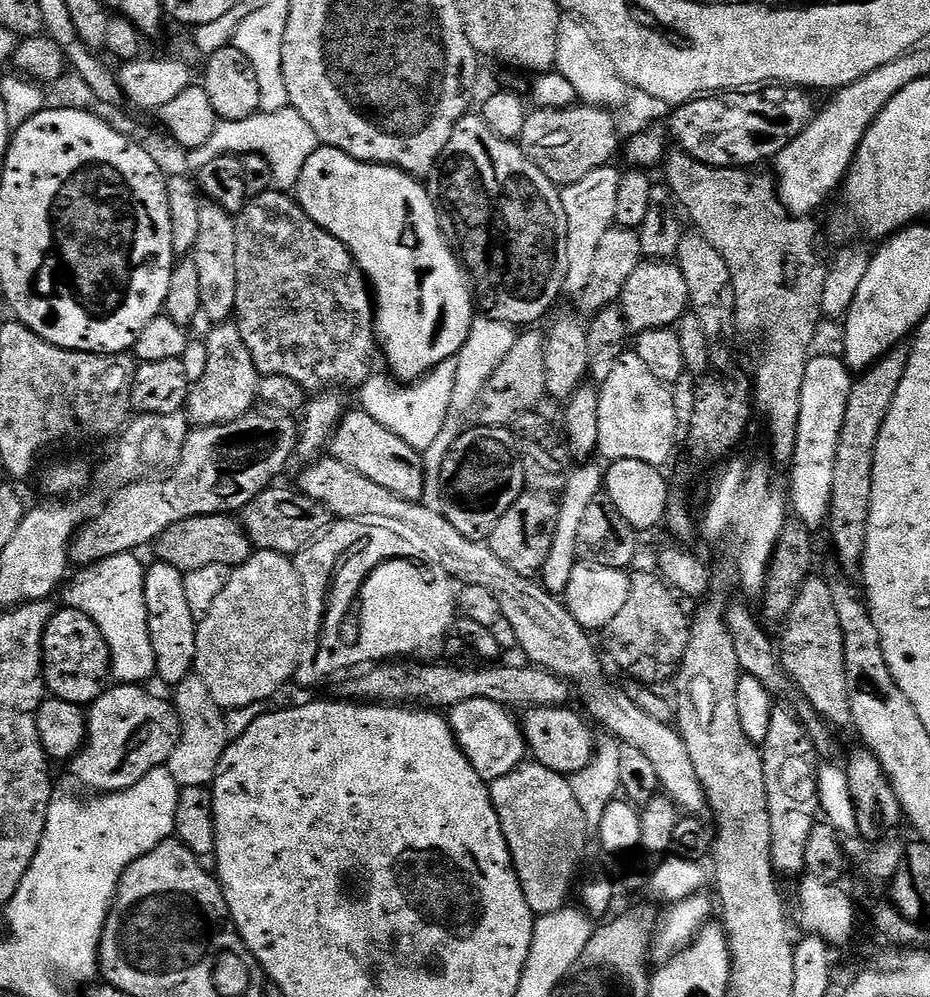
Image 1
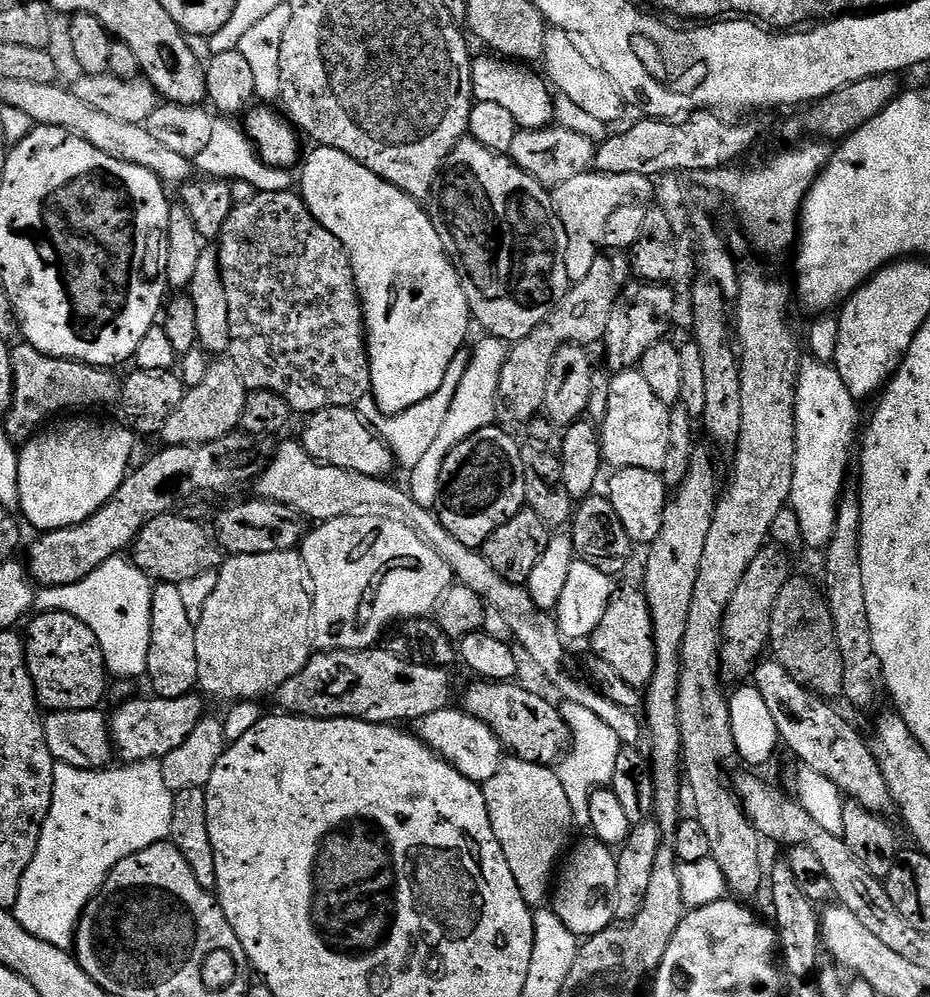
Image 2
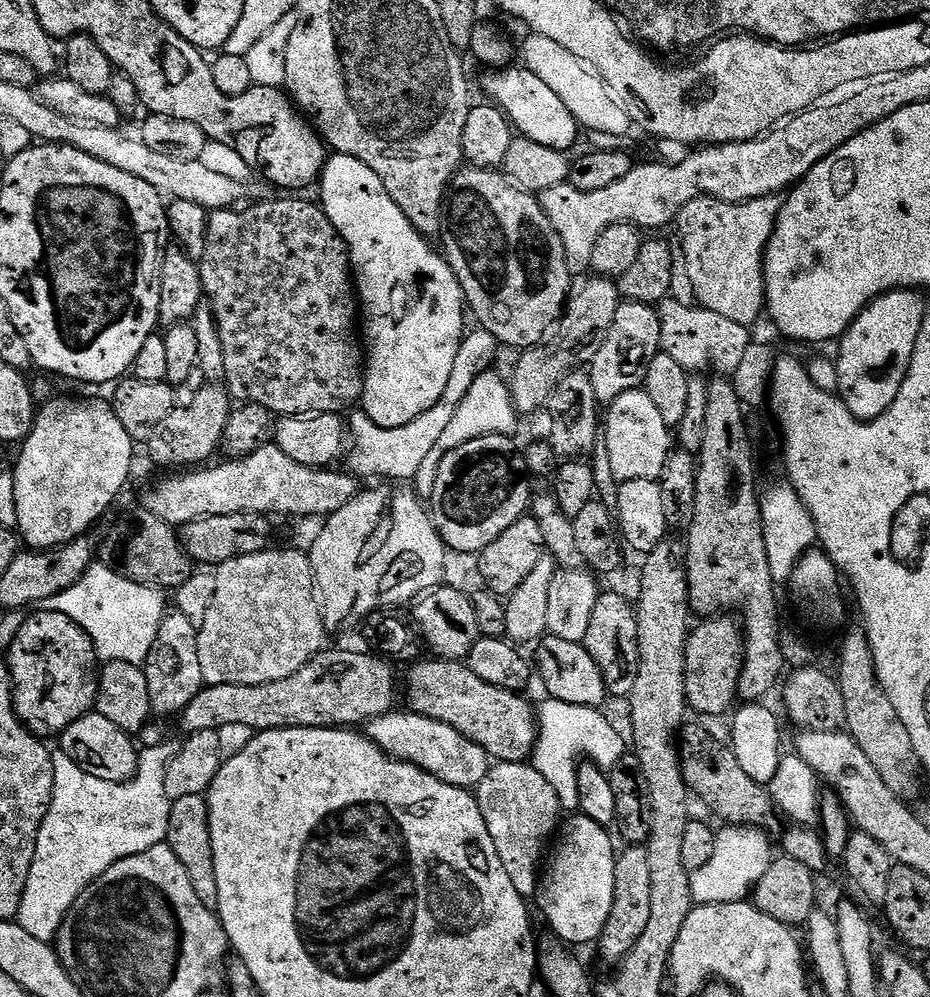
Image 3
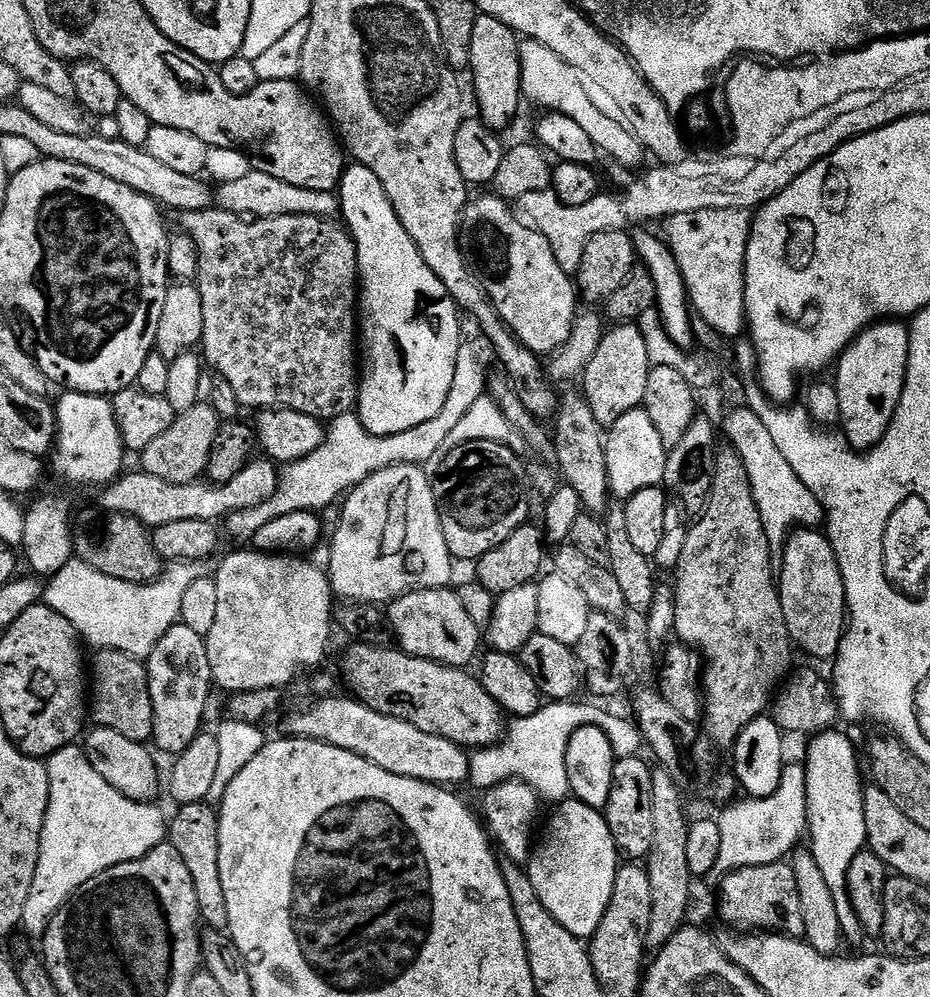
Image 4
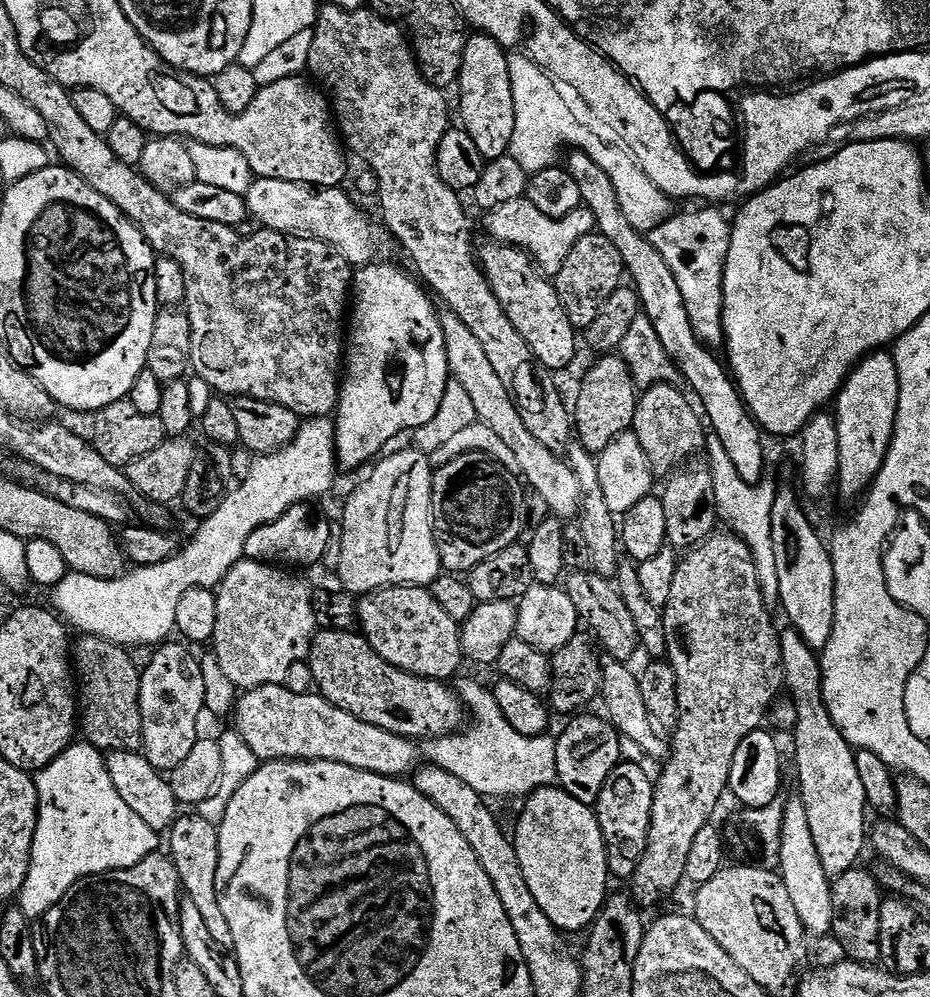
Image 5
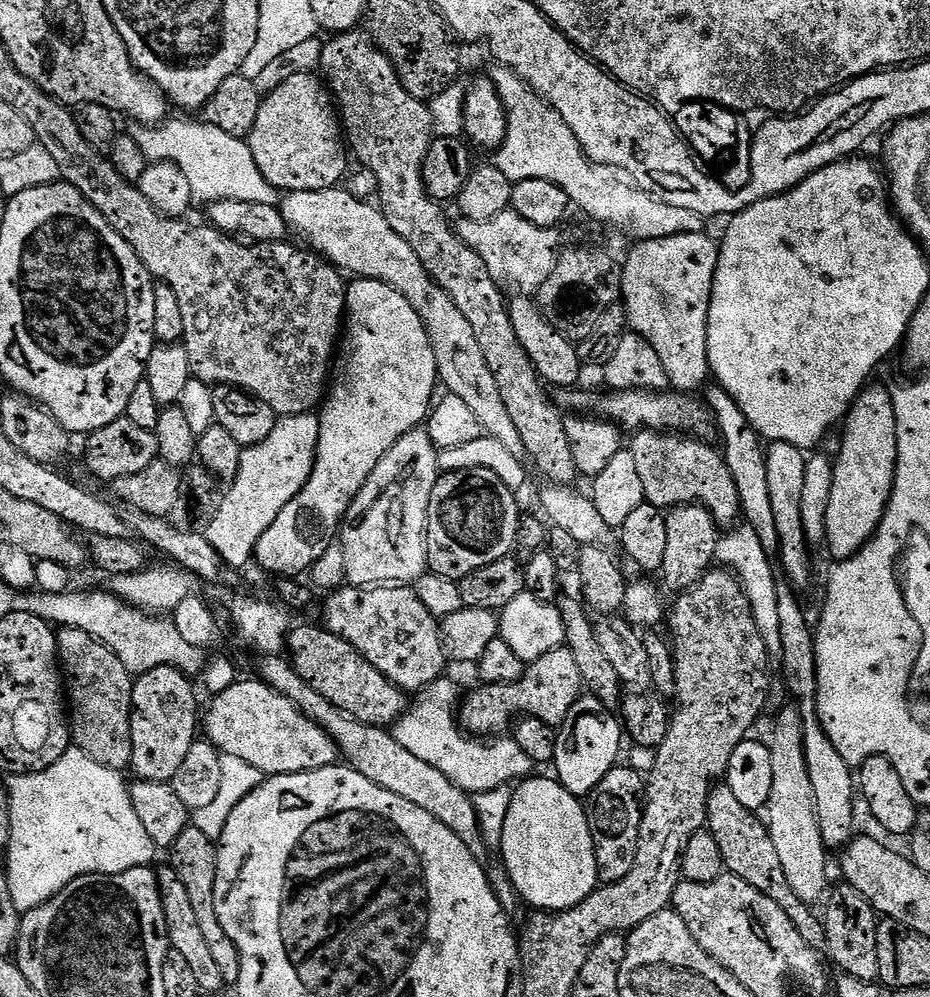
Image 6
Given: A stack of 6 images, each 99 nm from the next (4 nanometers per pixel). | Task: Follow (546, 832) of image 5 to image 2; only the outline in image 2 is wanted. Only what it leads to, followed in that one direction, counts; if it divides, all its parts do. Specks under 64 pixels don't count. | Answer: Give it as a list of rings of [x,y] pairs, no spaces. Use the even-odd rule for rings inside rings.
[[[587,839],[567,853],[550,896],[552,911],[562,918],[566,930],[570,930],[577,938],[587,938],[613,927],[616,903],[621,899],[618,894],[617,853],[600,840]]]

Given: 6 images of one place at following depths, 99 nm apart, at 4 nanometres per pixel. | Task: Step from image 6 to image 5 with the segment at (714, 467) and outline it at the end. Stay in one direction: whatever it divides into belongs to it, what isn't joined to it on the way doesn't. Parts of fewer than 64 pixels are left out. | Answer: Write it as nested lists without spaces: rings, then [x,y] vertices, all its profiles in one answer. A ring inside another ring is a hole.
[[[675,383],[655,385],[648,391],[641,391],[636,401],[636,413],[634,414],[631,431],[635,432],[638,442],[642,442],[642,450],[646,450],[646,458],[650,458],[650,466],[657,477],[664,475],[664,477],[667,477],[669,474],[675,473],[681,467],[680,460],[689,459],[688,461],[691,461],[693,459],[691,456],[705,447],[705,421],[698,411],[697,405],[691,400],[692,405],[679,392],[678,388]]]

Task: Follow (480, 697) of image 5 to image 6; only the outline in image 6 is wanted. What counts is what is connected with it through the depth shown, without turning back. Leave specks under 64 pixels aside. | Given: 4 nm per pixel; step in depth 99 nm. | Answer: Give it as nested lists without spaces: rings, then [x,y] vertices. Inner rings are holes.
[[[449,678],[435,680],[429,688],[420,689],[407,713],[406,720],[412,723],[412,733],[403,737],[406,750],[418,754],[422,762],[430,762],[454,786],[469,794],[489,792],[503,784],[512,784],[531,777],[534,765],[530,754],[518,746],[518,742],[508,734],[495,738],[477,738],[469,734],[457,720],[457,712],[462,703],[462,691]]]

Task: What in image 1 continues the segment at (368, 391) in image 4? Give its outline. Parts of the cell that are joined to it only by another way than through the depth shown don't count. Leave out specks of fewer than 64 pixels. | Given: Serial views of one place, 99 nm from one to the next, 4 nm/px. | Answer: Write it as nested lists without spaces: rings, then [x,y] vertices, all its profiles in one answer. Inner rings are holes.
[[[321,146],[302,166],[302,174],[298,178],[294,189],[295,199],[306,210],[306,214],[318,226],[322,226],[334,238],[338,238],[350,249],[355,256],[360,271],[364,273],[371,291],[374,293],[374,319],[376,321],[376,335],[379,347],[388,355],[388,364],[392,367],[391,375],[400,382],[411,382],[419,380],[421,376],[427,376],[433,368],[437,368],[442,362],[453,359],[462,350],[466,338],[472,329],[474,319],[474,292],[470,287],[469,277],[466,275],[457,255],[452,247],[448,245],[448,239],[444,237],[444,231],[440,229],[440,219],[436,213],[436,203],[432,201],[429,189],[424,188],[419,179],[411,176],[409,172],[403,172],[400,168],[391,168],[389,164],[368,164],[364,160],[355,160],[353,156],[348,156],[342,150]]]

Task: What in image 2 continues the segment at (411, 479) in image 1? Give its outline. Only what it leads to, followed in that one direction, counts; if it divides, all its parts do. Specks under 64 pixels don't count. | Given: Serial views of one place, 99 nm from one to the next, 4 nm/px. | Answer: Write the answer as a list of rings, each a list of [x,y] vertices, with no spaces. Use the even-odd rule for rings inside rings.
[[[334,406],[311,413],[308,425],[304,428],[302,443],[306,454],[319,464],[338,466],[342,470],[354,470],[358,474],[370,474],[381,478],[391,477],[392,468],[397,467],[395,456],[388,443],[368,425],[367,419],[356,408]]]

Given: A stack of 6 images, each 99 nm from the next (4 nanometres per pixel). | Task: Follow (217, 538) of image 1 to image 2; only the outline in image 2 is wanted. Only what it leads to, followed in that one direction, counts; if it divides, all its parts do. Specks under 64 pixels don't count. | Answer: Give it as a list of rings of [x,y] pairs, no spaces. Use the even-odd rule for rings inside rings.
[[[169,514],[154,518],[136,535],[130,549],[131,563],[161,584],[181,584],[198,574],[206,574],[219,569],[226,559],[220,541],[211,531],[208,532],[196,520],[181,514]]]

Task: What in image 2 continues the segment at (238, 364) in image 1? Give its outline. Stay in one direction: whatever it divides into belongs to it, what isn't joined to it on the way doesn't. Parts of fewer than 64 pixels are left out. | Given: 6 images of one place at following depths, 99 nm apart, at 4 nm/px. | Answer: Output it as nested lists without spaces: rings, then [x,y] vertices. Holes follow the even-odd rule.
[[[220,358],[209,363],[206,379],[198,386],[187,389],[178,410],[170,414],[162,433],[163,443],[178,448],[183,444],[210,444],[223,436],[229,436],[240,428],[249,391],[231,359]]]

